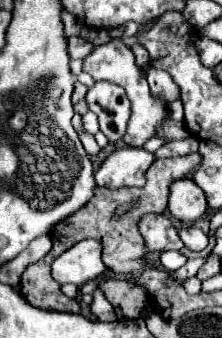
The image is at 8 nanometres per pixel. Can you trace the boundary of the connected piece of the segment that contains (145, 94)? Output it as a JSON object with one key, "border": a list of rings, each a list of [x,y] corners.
{"border":[[[107,42],[103,46],[97,46],[85,60],[83,60],[83,70],[87,74],[91,74],[95,80],[107,80],[113,82],[117,86],[123,86],[123,90],[127,92],[131,104],[133,104],[133,114],[127,126],[127,134],[123,138],[123,142],[127,146],[133,148],[143,148],[143,144],[153,138],[159,130],[159,126],[169,118],[169,106],[163,98],[151,94],[151,88],[147,84],[147,78],[143,74],[143,70],[135,64],[135,54],[131,52],[129,46],[125,46],[123,42]]]}

